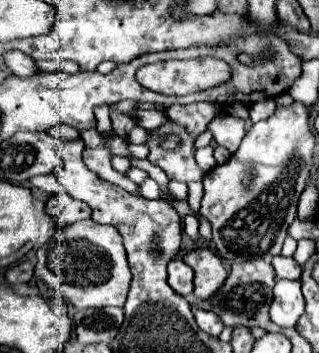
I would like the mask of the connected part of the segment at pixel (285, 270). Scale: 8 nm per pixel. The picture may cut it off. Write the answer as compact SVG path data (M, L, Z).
M278 255L272 259L272 265L280 279L300 279L300 275L302 275L302 267L292 257Z

